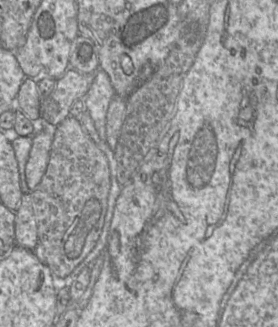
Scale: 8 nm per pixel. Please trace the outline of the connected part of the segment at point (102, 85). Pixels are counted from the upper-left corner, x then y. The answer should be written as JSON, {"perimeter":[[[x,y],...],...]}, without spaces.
{"perimeter":[[[98,68],[83,102],[85,111],[89,113],[97,133],[104,141],[106,141],[106,114],[114,95],[115,91],[108,74]]]}

